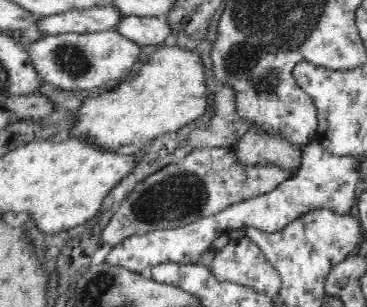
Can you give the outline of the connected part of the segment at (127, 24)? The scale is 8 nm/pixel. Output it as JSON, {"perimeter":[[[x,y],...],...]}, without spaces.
{"perimeter":[[[121,17],[114,30],[126,41],[131,41],[139,47],[158,43],[168,35],[168,25],[163,17]]]}

